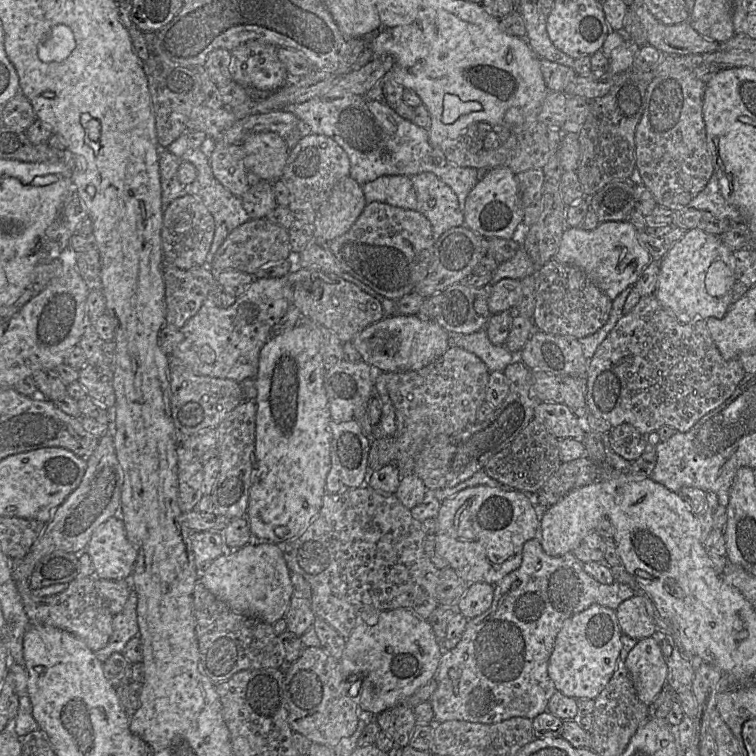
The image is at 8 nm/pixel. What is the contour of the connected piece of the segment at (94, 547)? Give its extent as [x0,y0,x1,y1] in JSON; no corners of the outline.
[85,515,137,579]

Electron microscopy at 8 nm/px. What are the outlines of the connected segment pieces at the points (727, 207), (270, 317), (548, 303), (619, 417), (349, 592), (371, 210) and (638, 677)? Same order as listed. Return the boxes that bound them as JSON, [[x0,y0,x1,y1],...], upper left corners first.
[[687,170,744,223],[169,276,290,383],[532,258,612,339],[587,294,746,435],[278,484,439,639],[328,201,435,301],[624,637,667,706]]

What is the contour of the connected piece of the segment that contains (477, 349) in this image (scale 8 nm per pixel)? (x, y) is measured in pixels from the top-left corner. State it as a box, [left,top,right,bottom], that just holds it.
[450,329,513,372]

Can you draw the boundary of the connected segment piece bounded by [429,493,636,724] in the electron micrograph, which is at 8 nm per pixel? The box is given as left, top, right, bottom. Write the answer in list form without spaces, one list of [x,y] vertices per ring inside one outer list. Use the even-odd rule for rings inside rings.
[[[537,493],[527,495],[538,514],[536,537],[524,543],[519,568],[494,585],[494,597],[490,608],[481,615],[468,619],[458,644],[442,655],[435,675],[437,688],[429,699],[434,711],[434,724],[450,720],[495,724],[514,717],[533,720],[546,711],[550,698],[557,691],[547,668],[557,634],[564,623],[592,604],[616,610],[623,601],[636,594],[625,584],[598,582],[583,570],[582,563],[573,553],[558,557],[547,555],[540,543],[540,517],[548,508],[539,506]]]

